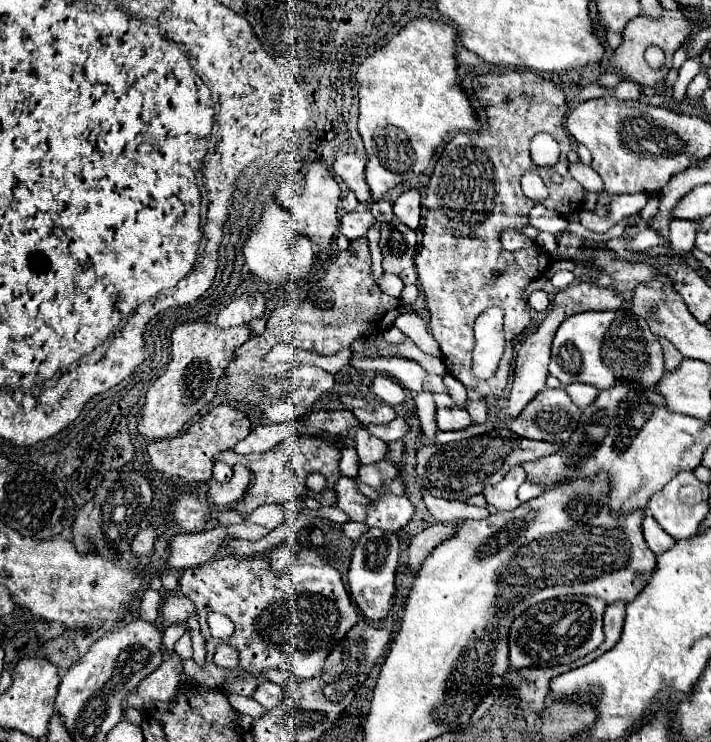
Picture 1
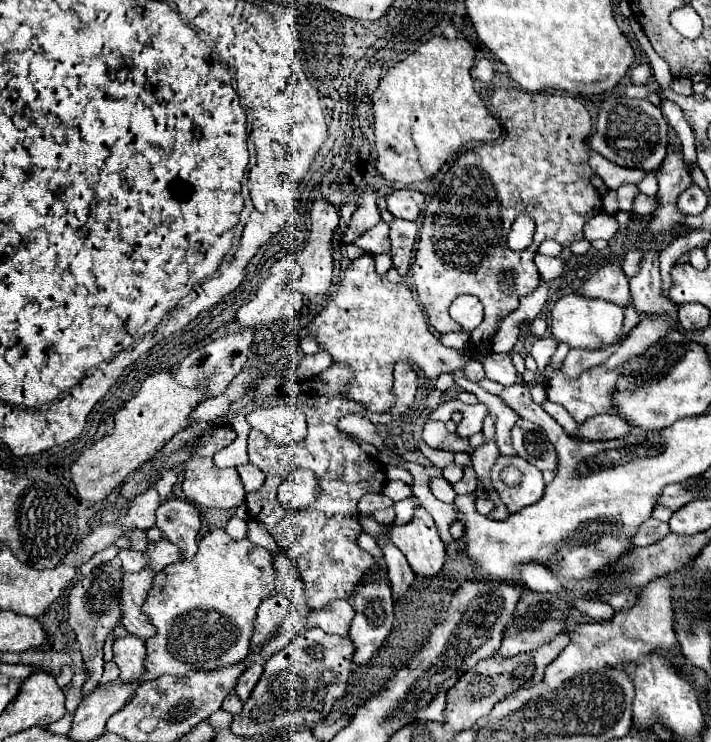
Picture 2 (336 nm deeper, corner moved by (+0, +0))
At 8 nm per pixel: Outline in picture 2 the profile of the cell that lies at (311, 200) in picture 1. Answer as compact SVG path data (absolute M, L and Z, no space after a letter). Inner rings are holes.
M318 199L310 207L310 235L304 243L304 247L298 253L292 253L296 257L296 263L300 265L300 277L296 277L296 291L312 297L312 295L322 295L330 287L332 281L332 231L338 227L338 213L336 207L330 205L324 199Z

